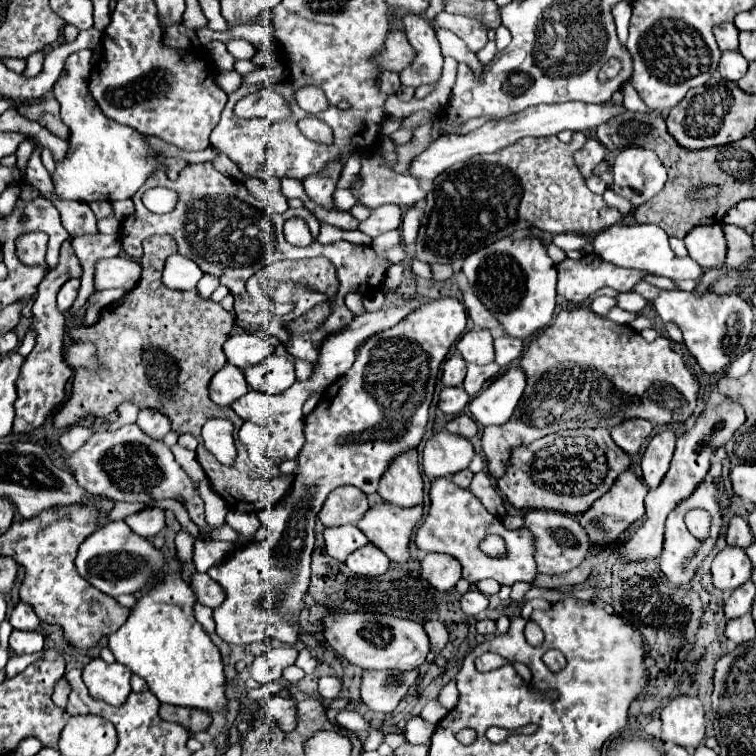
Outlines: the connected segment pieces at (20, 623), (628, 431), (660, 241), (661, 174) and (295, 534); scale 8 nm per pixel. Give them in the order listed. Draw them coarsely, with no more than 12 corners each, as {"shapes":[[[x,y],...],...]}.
{"shapes":[[[29,604],[9,616],[15,630],[37,630],[41,620]],[[627,420],[611,438],[631,456],[651,436],[647,420]],[[613,224],[593,252],[623,268],[671,280],[703,270],[671,250],[655,224]],[[653,150],[615,158],[613,190],[637,208],[661,192],[667,172]],[[465,308],[367,338],[305,416],[269,536],[209,576],[227,644],[293,644],[315,518],[417,448]]]}

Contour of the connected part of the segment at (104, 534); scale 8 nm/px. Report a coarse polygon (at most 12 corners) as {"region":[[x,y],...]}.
{"region":[[123,520],[87,536],[75,560],[113,598],[149,586],[163,554]]}

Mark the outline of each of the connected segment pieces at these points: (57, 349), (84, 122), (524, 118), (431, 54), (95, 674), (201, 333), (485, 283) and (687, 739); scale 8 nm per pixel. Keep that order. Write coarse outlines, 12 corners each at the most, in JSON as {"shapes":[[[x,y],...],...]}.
{"shapes":[[[61,246],[37,288],[37,344],[17,380],[15,434],[41,426],[65,400],[65,318],[55,296],[83,268]],[[91,50],[65,62],[53,94],[69,152],[53,172],[63,200],[125,200],[159,168],[189,164],[99,110]],[[613,100],[531,106],[469,134],[439,136],[409,174],[435,180],[525,136],[587,132],[623,114]],[[421,16],[403,18],[413,62],[401,86],[437,84],[443,54],[435,28]],[[93,658],[83,668],[91,696],[127,700],[131,670]],[[171,236],[89,328],[101,372],[77,370],[55,428],[151,408],[197,440],[227,364],[233,314],[161,282]],[[501,238],[463,272],[505,334],[549,326],[557,270],[539,238]],[[679,696],[663,712],[665,742],[695,750],[705,736],[699,698]]]}

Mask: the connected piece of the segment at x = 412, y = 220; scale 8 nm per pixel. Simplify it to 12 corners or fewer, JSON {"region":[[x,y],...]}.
{"region":[[421,208],[403,214],[401,234],[409,246],[419,230]]}

